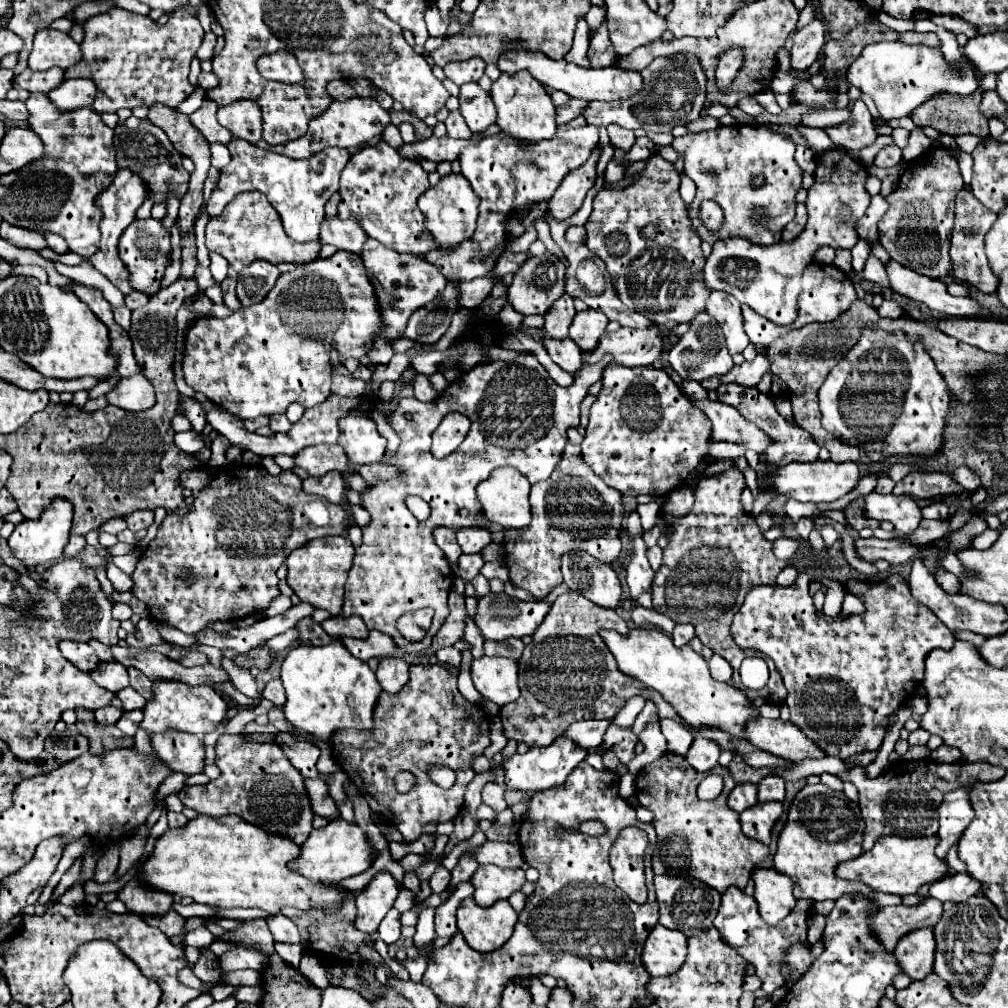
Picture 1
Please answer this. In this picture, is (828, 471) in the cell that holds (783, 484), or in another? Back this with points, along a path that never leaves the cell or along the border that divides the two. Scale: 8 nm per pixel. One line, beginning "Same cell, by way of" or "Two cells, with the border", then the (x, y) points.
Same cell, by way of (806, 482)

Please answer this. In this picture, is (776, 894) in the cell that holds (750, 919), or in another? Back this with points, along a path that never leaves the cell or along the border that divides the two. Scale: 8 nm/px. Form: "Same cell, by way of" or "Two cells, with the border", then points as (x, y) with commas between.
Two cells, with the border (753, 895), (756, 899), (760, 916), (771, 925), (779, 925), (781, 921), (784, 921), (793, 912), (797, 899)

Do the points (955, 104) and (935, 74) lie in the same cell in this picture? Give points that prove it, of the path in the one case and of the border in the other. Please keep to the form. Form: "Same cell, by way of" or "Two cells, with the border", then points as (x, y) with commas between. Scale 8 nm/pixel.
Two cells, with the border (911, 117), (911, 113), (920, 104), (929, 100), (933, 93), (949, 92), (970, 95), (980, 86)

